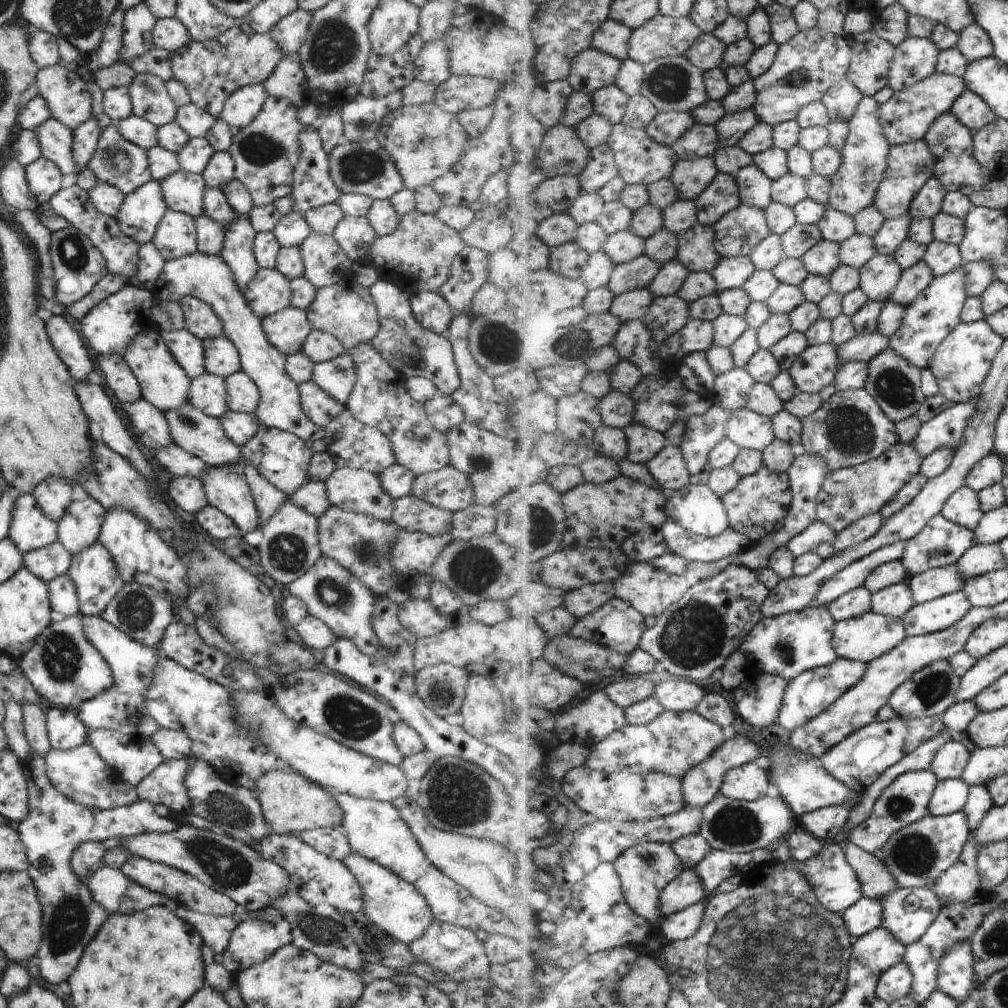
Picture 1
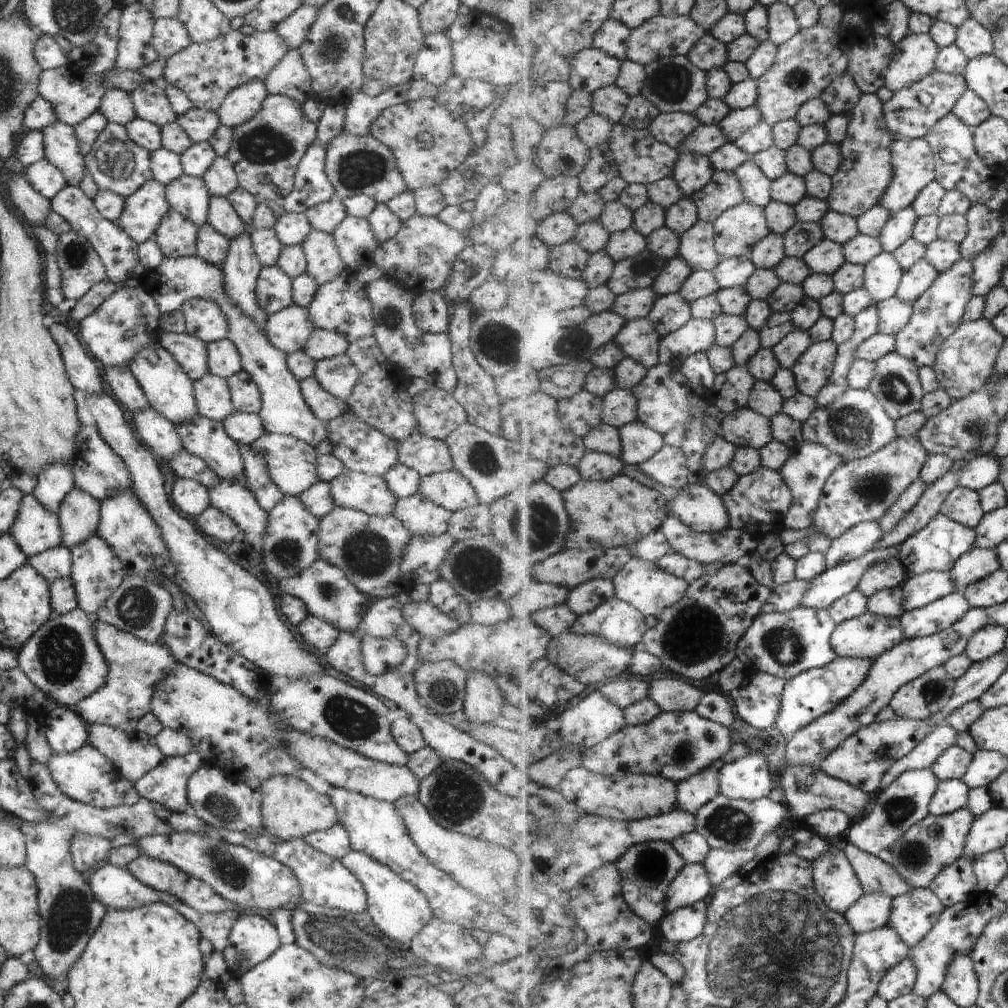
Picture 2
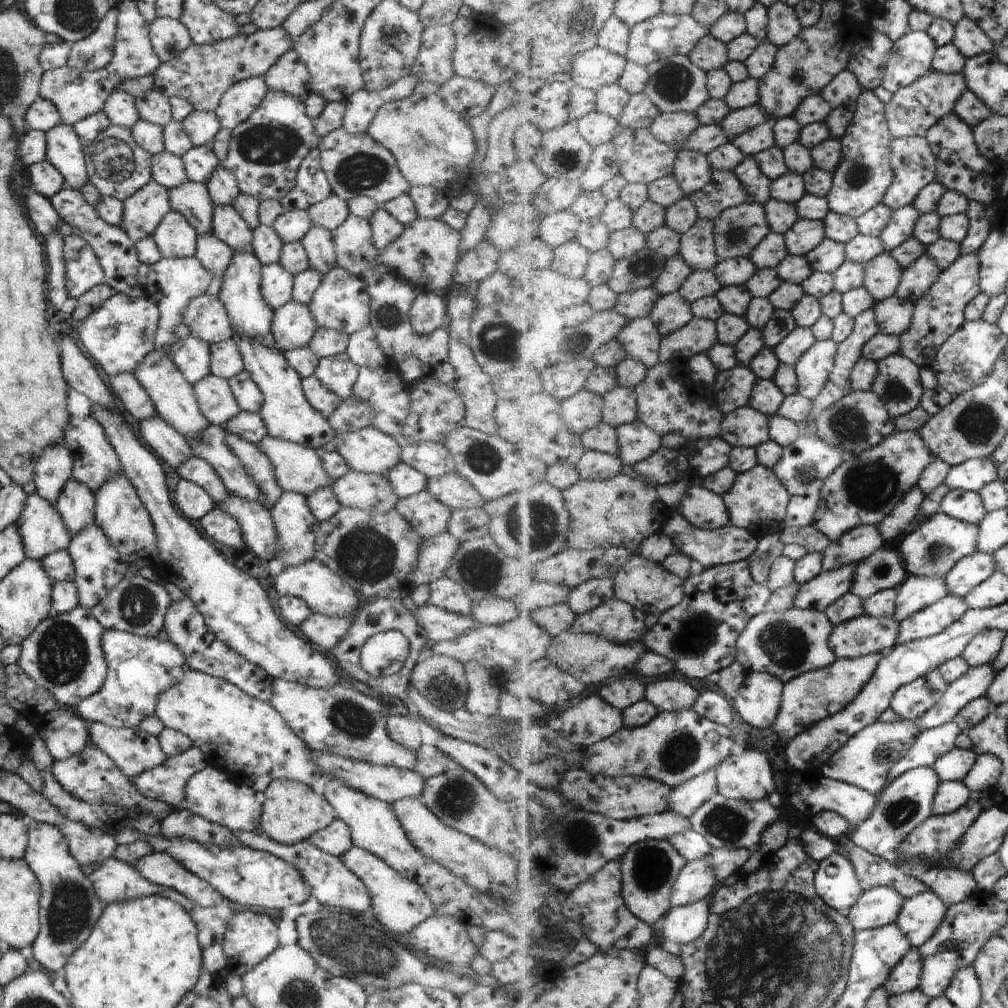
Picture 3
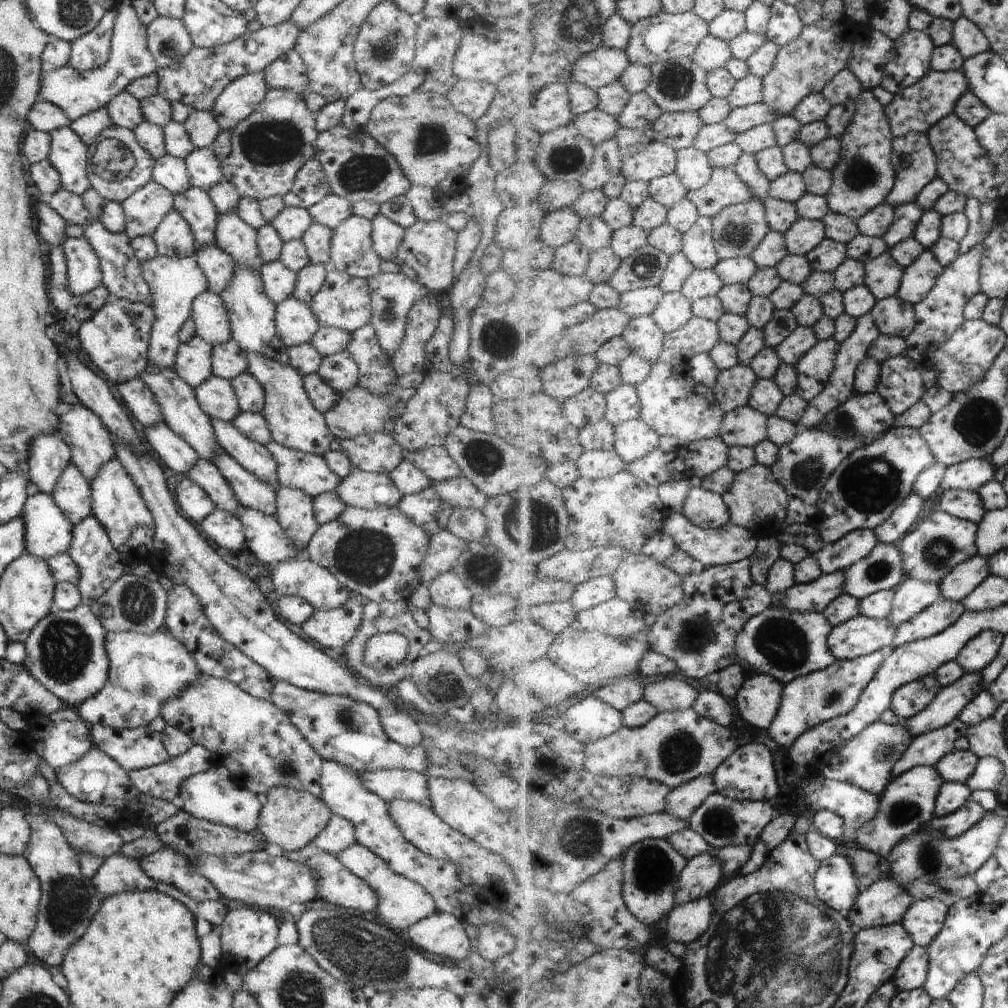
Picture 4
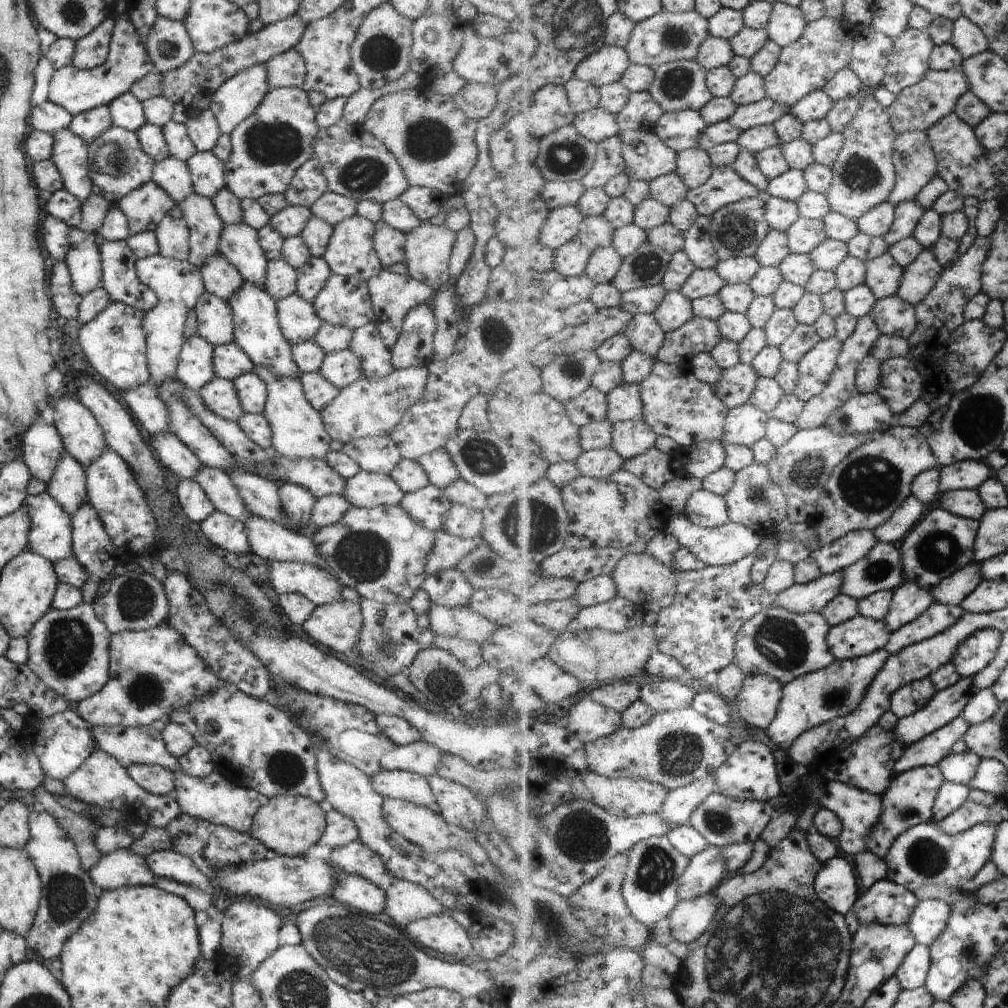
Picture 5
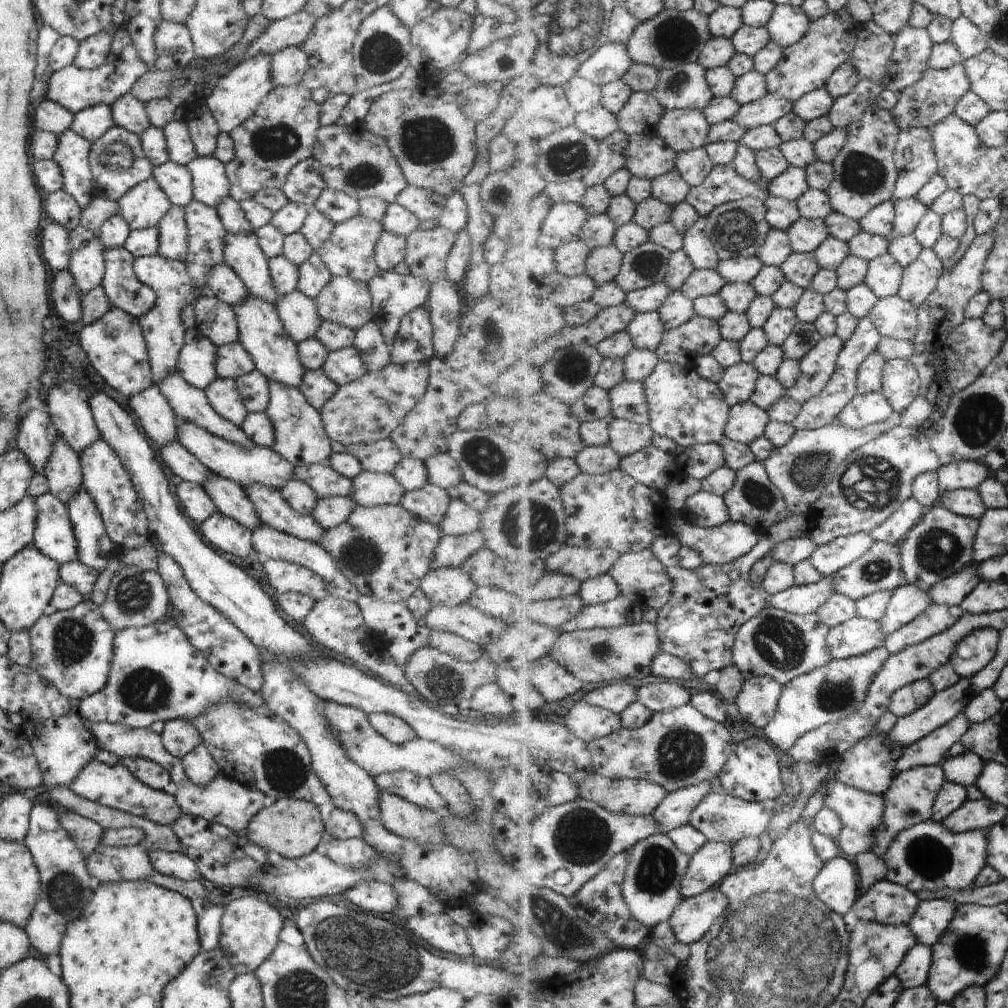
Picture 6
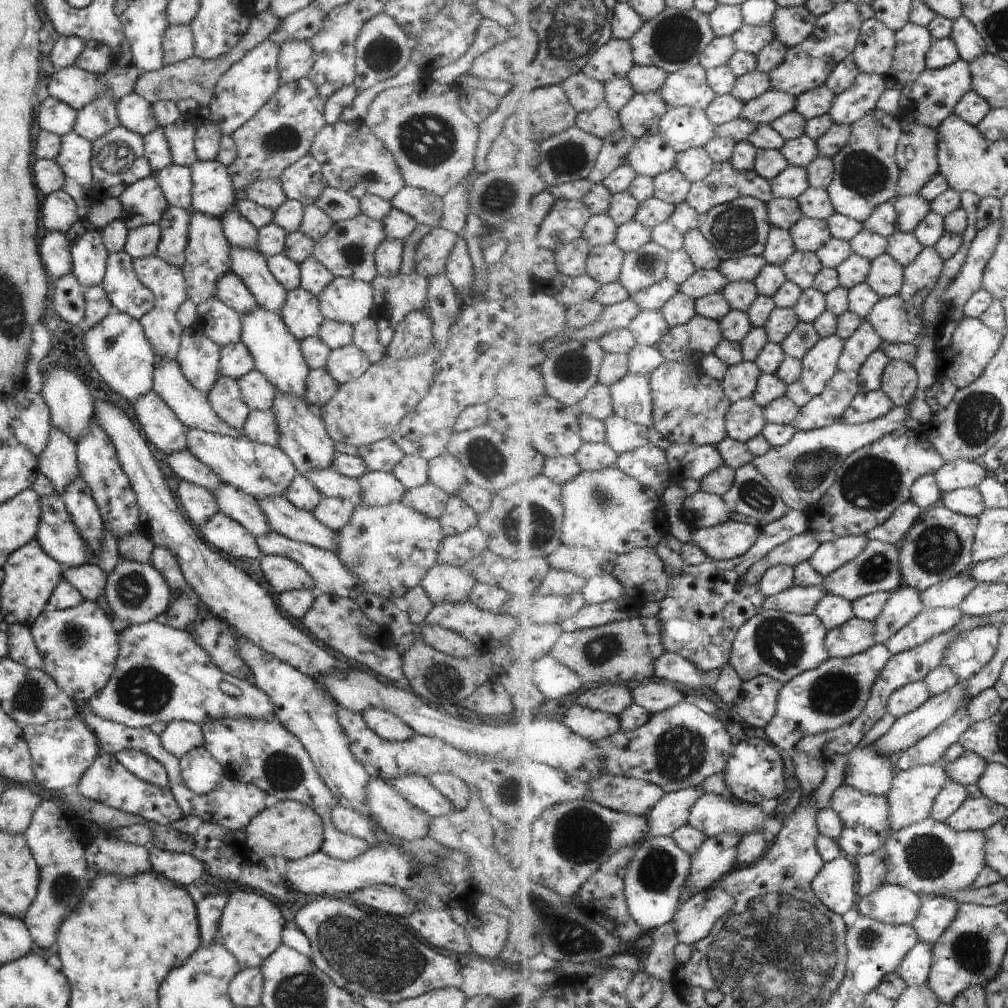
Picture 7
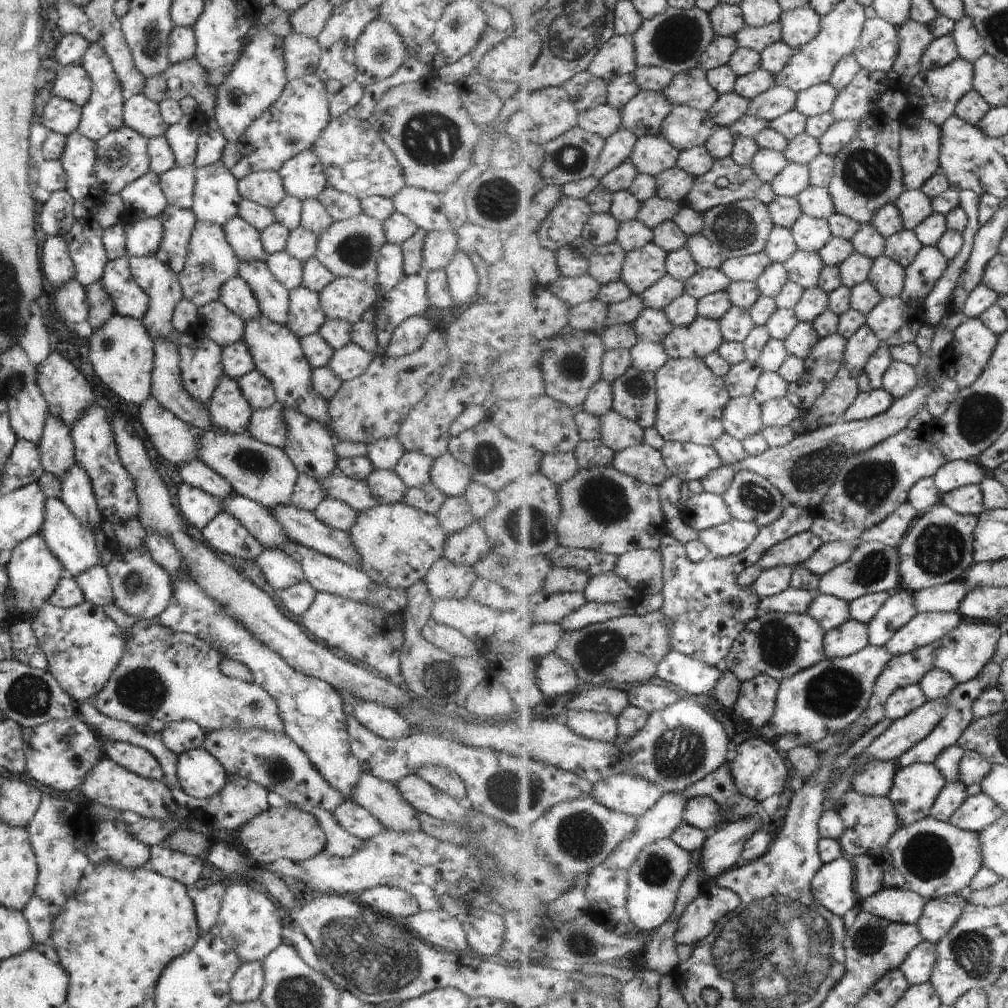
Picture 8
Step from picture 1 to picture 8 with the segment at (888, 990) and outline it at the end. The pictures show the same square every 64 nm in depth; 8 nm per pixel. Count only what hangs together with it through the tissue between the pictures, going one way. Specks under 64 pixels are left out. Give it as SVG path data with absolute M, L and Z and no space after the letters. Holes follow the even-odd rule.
M921 941L915 950L900 966L901 972L908 978L909 986L925 984L930 981L937 956L937 945L929 941Z

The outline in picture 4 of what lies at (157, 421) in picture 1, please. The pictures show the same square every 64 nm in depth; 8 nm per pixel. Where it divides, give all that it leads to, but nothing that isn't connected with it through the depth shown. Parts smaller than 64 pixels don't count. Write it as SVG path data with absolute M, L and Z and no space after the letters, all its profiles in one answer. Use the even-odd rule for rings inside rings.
M163 422L145 426L144 434L153 452L175 474L185 474L199 458L197 452Z

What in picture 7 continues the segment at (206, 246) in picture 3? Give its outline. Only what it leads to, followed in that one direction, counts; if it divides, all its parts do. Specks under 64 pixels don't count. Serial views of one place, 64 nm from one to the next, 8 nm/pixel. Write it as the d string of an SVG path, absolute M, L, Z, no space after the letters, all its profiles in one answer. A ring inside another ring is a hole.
M231 271L217 278L214 297L238 315L247 314L256 306L255 299L247 290L245 283Z

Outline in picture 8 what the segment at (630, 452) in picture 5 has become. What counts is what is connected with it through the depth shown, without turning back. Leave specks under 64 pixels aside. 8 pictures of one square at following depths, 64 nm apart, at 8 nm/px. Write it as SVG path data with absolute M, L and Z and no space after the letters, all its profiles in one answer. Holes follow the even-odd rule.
M611 410L601 419L602 441L615 452L635 448L645 443L645 428L625 415Z

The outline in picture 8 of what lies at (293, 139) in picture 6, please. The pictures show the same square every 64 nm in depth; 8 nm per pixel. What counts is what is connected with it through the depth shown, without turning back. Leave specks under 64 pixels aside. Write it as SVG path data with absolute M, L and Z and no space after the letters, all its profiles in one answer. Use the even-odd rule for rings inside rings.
M313 73L287 81L279 98L238 134L235 145L241 158L229 169L233 178L239 182L255 172L277 172L285 160L311 147L330 121L327 96L321 79Z

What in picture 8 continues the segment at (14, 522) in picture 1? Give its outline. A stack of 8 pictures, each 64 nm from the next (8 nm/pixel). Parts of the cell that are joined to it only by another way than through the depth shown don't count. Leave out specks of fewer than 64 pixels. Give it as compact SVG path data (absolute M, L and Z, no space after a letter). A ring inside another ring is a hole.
M46 497L43 504L45 514L37 536L41 538L49 554L53 554L53 558L57 558L57 562L60 562L71 576L77 576L83 570L99 565L99 554L95 548L93 531L83 528L58 498Z

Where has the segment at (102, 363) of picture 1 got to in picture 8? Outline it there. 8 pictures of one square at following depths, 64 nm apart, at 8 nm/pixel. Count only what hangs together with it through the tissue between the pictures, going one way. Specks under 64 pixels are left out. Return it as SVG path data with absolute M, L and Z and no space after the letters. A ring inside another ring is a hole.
M151 396L137 407L138 420L145 435L167 462L181 466L181 462L196 459L195 440L202 430L183 424Z

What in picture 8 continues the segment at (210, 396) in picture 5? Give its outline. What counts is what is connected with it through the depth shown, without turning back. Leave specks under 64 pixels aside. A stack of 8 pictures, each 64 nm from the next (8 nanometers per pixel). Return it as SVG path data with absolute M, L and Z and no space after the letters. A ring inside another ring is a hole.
M222 375L207 402L209 422L219 434L241 434L247 431L252 408L239 390L236 379Z

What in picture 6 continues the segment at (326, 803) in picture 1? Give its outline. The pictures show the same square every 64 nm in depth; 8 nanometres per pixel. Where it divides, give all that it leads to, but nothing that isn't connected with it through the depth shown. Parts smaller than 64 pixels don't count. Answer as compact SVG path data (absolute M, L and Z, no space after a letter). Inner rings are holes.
M279 798L268 806L263 807L254 817L249 821L249 826L245 830L247 840L255 846L259 846L261 850L265 852L277 852L280 857L285 859L295 859L313 851L315 846L319 844L319 841L324 837L324 825L321 822L321 816L317 811L316 806L311 802L305 802L305 800L299 800L297 798Z

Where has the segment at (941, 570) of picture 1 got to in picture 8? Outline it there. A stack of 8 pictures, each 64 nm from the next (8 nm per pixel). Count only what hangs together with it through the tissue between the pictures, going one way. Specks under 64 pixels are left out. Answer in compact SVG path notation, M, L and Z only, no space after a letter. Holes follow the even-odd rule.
M902 587L892 592L889 600L881 607L877 616L869 623L869 640L871 645L886 646L897 634L897 631L907 626L919 610L915 606L913 592Z

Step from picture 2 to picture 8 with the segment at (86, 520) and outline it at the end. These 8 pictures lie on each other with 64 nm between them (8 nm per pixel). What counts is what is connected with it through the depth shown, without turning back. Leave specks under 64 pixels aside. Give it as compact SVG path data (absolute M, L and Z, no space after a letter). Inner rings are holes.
M49 413L45 416L41 438L36 447L41 468L57 480L61 480L75 462L70 430L65 428L65 424L59 418L53 418Z

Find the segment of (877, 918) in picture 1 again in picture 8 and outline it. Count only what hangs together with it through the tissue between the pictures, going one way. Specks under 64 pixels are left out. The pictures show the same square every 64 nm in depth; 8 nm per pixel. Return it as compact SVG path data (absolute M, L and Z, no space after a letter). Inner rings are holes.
M883 888L861 902L862 910L889 922L917 925L924 913L926 898L911 890Z

